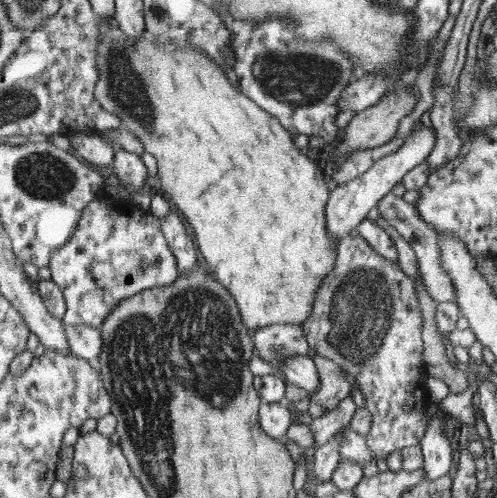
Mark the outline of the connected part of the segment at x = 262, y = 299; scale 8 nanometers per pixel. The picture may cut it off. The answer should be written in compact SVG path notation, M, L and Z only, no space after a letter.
M114 18L109 22L100 22L99 44L99 69L100 78L96 85L95 94L102 104L104 110L110 114L118 114L123 119L123 124L119 128L126 128L140 140L144 150L156 158L158 165L157 173L160 176L163 194L172 203L173 208L181 216L185 216L188 223L194 228L196 234L196 246L200 259L210 270L210 273L219 280L232 293L232 298L239 303L240 314L244 316L244 322L248 328L257 328L280 324L297 324L302 326L308 320L308 315L312 313L316 293L324 281L324 277L332 271L338 242L328 234L325 220L325 206L329 199L330 190L324 181L324 174L317 165L315 154L302 154L292 142L292 134L285 130L280 124L279 118L264 110L259 103L252 101L241 90L237 90L230 84L227 74L222 67L208 57L202 49L196 49L192 45L177 47L172 43L154 43L154 35L144 29L140 35L134 39L128 39L124 34L124 29Z

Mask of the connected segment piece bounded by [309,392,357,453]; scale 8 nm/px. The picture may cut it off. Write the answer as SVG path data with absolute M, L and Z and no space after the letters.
M352 392L346 397L336 408L327 411L320 418L316 418L309 424L310 432L314 437L314 446L310 453L320 446L323 446L326 441L330 441L342 428L348 427L350 420L354 417L356 404L352 400Z

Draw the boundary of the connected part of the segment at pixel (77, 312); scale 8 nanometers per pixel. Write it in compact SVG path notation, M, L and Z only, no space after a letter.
M117 196L88 204L74 236L52 253L48 268L66 303L63 324L99 328L120 301L146 289L170 286L179 278L178 260L168 246L161 220Z

